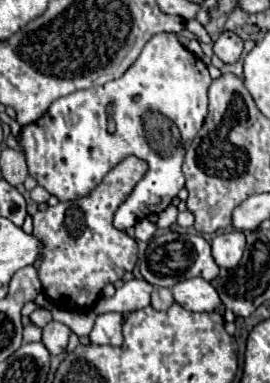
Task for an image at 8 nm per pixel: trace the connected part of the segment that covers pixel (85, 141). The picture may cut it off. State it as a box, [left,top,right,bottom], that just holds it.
[18,33,210,229]

